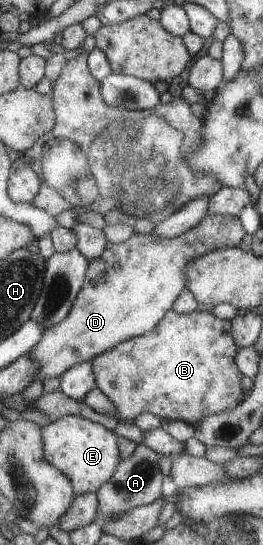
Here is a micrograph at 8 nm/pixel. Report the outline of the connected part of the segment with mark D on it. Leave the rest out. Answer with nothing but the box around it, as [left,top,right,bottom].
[30,214,245,384]

